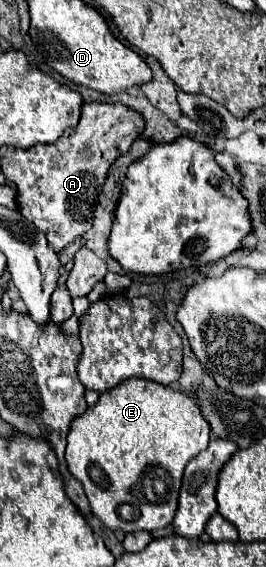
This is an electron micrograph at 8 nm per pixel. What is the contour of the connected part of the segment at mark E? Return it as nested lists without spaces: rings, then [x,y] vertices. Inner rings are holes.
[[[133,377],[103,393],[95,407],[71,423],[65,461],[69,473],[83,483],[91,511],[109,529],[153,531],[173,521],[185,465],[207,449],[209,433],[195,399],[173,387]],[[93,467],[99,467],[109,483],[93,481]]]

